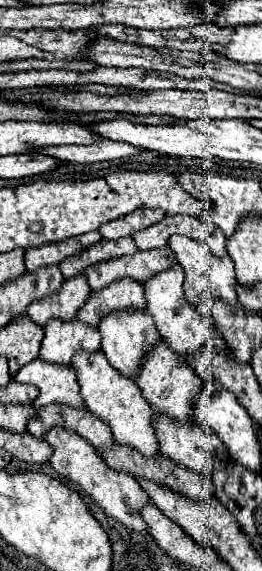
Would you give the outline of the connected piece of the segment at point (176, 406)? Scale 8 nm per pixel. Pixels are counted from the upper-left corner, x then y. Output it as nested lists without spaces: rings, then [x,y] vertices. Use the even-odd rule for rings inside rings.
[[[160,339],[156,345],[152,345],[152,349],[144,355],[144,361],[142,361],[134,381],[142,389],[146,401],[150,403],[152,409],[160,409],[160,411],[164,411],[164,415],[172,415],[180,423],[192,421],[192,401],[196,397],[196,391],[202,389],[202,381],[194,373],[194,369],[166,345],[164,339]]]

